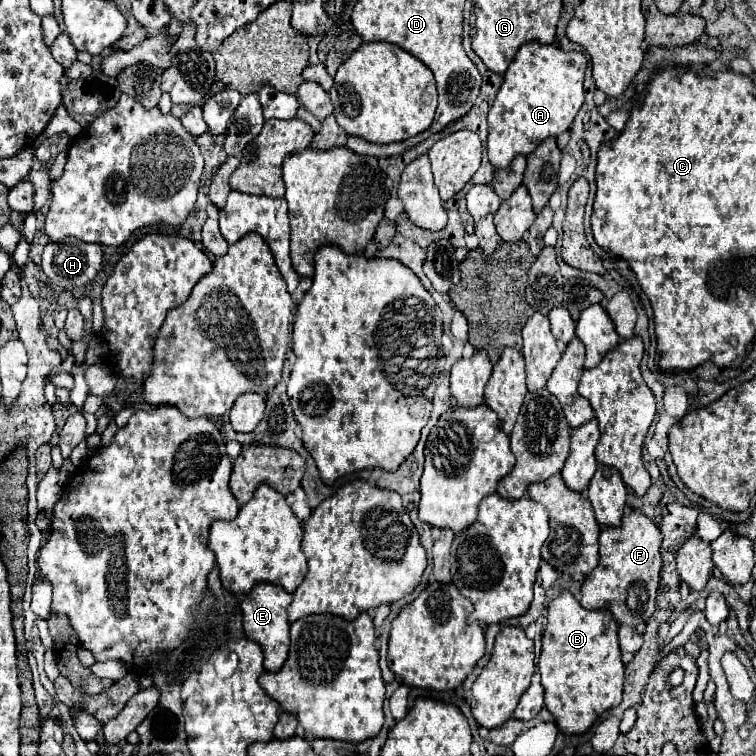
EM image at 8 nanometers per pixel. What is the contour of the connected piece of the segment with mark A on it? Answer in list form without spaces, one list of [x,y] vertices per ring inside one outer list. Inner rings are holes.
[[[526,42],[520,46],[516,58],[508,66],[504,74],[504,84],[488,112],[488,156],[490,164],[494,168],[506,168],[518,154],[528,156],[536,150],[536,146],[548,138],[548,136],[560,136],[562,132],[570,130],[578,110],[584,102],[584,72],[586,72],[588,60],[580,52],[564,52],[562,48],[556,48],[554,44],[542,46],[538,42]]]

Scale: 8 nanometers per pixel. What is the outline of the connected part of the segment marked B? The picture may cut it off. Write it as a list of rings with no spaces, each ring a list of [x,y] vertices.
[[[564,590],[548,606],[548,624],[542,636],[542,654],[538,660],[540,682],[544,688],[544,704],[554,716],[554,722],[562,734],[584,734],[596,718],[622,702],[622,684],[624,684],[624,664],[620,660],[620,646],[616,636],[618,626],[608,610],[586,610],[582,604]]]

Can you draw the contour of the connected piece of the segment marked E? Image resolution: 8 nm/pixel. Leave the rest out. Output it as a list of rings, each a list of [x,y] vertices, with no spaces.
[[[266,582],[256,584],[240,602],[244,634],[246,634],[246,638],[260,644],[260,648],[264,652],[264,668],[268,672],[278,672],[288,658],[290,622],[286,616],[286,608],[290,606],[290,602],[292,602],[292,594],[284,592],[282,588],[278,588],[274,584],[266,584]]]

